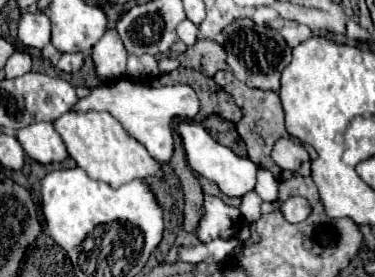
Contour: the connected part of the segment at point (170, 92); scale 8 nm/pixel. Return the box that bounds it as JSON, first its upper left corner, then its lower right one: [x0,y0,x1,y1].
[74,82,200,162]

